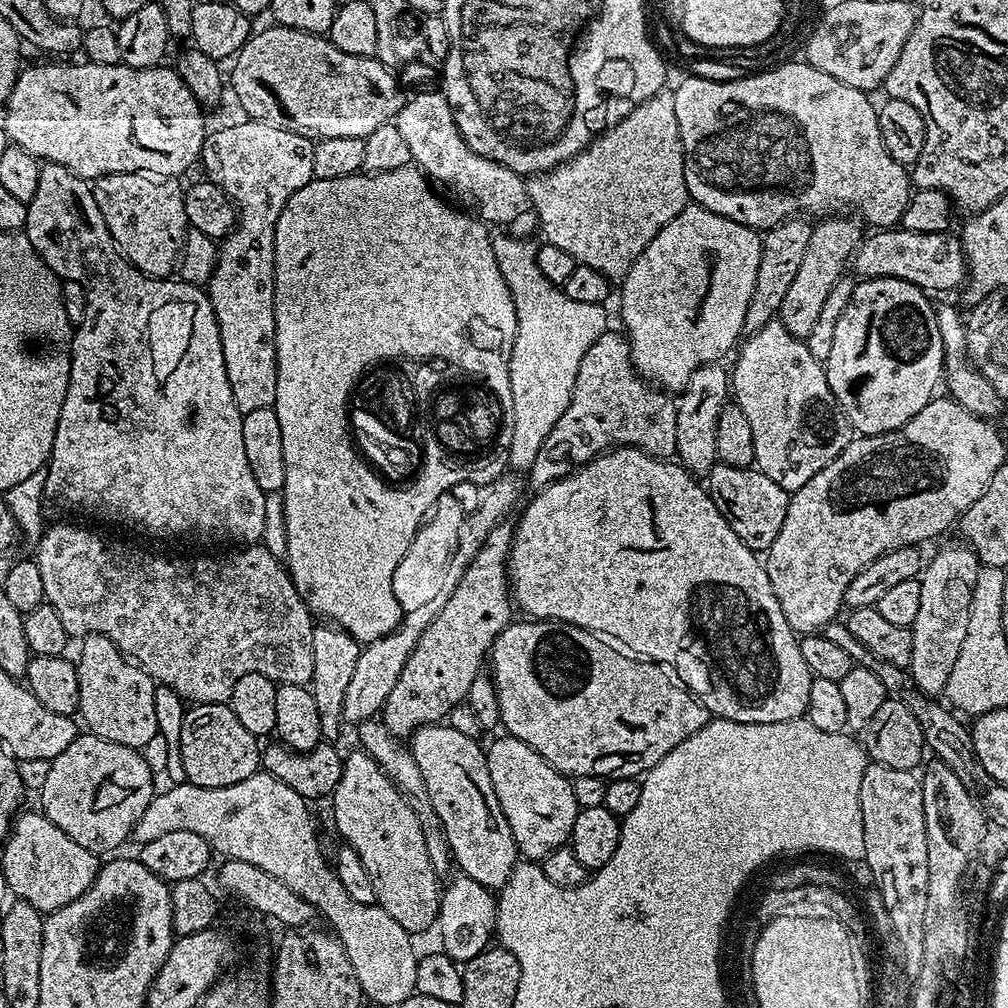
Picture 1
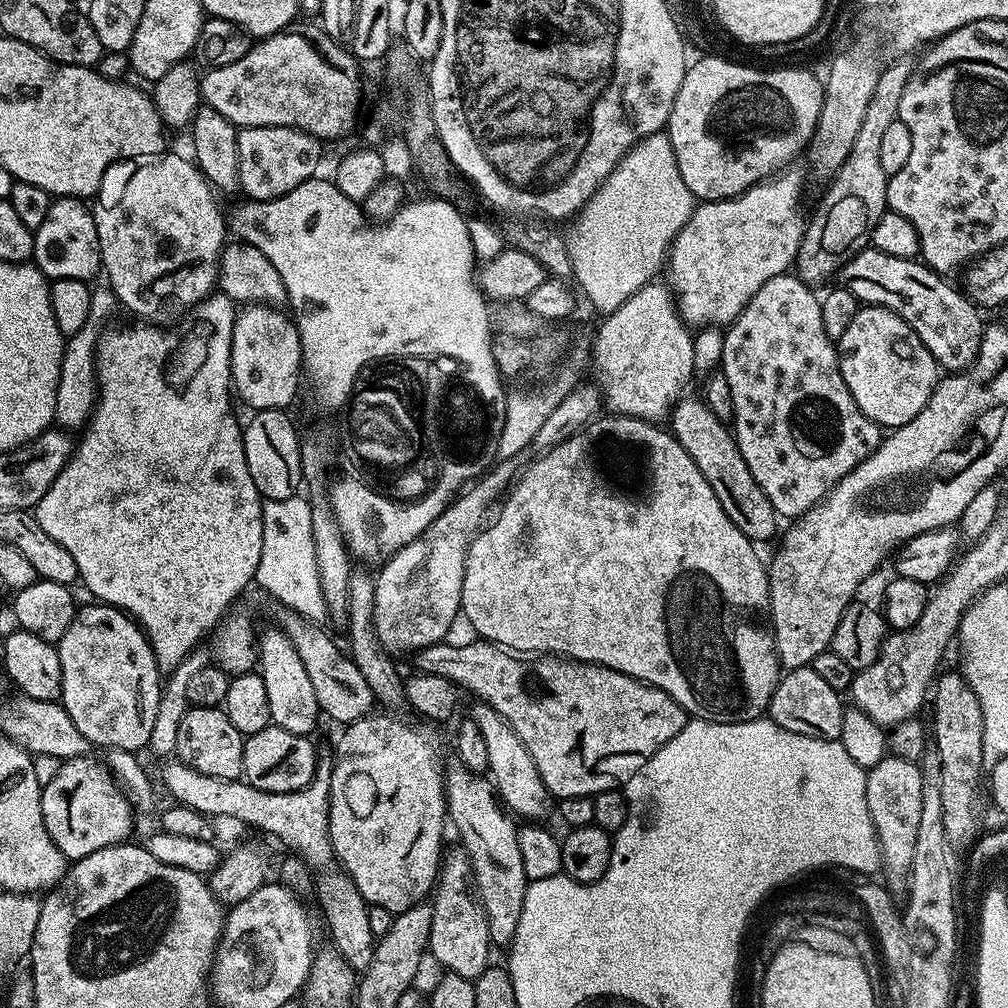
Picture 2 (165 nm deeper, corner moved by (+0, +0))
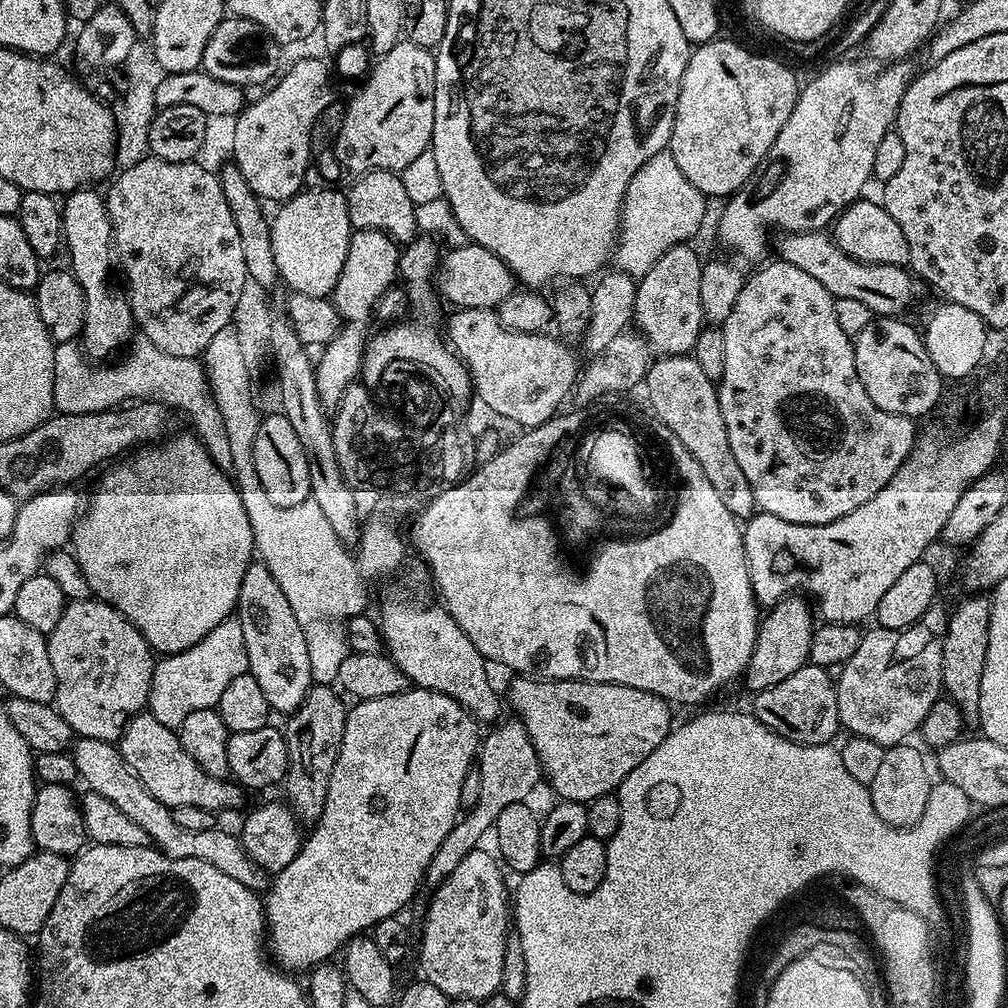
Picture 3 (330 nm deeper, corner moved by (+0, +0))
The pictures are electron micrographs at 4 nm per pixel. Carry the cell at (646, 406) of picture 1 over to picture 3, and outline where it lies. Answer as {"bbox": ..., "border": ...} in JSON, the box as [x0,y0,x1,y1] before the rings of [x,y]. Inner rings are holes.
{"bbox":[634,243,706,357],"border":[[[691,243],[670,246],[646,274],[639,277],[636,286],[636,301],[634,302],[634,324],[639,335],[646,338],[646,343],[657,357],[662,356],[687,356],[693,346],[698,342],[698,334],[705,327],[706,321],[702,314],[702,270],[704,264],[698,253],[692,249]]]}

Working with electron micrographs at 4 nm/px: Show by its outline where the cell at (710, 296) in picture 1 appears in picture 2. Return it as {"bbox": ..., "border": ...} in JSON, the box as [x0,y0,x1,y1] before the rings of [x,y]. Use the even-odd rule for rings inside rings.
{"bbox":[666,183,806,326],"border":[[[772,183],[753,184],[741,196],[733,196],[727,200],[706,200],[693,207],[691,218],[686,222],[686,226],[682,226],[682,230],[674,238],[666,257],[666,273],[668,272],[669,280],[667,283],[670,285],[671,291],[678,297],[678,311],[685,324],[689,326],[727,326],[731,324],[740,315],[740,311],[748,305],[750,298],[754,298],[754,294],[758,294],[758,290],[764,283],[775,276],[785,275],[795,265],[796,255],[804,237],[806,220],[805,217],[800,217],[800,200],[796,197],[795,190],[779,188],[778,185]]]}

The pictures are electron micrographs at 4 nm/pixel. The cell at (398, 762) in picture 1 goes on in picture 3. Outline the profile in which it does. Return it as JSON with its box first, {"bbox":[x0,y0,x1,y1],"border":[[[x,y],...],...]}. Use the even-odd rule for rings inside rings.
{"bbox":[420,850,510,1000],"border":[[[485,850],[466,854],[458,862],[454,874],[435,885],[428,913],[424,916],[424,929],[420,932],[420,968],[423,979],[428,980],[442,994],[452,1000],[489,1000],[500,992],[502,982],[502,958],[506,954],[506,942],[510,935],[510,888],[504,885],[504,876],[497,857]]]}

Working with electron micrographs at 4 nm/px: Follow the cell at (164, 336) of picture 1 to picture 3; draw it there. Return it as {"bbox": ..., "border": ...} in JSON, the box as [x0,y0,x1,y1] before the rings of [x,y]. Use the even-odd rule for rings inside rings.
{"bbox":[70,435,254,656],"border":[[[169,435],[163,442],[152,442],[141,447],[137,451],[140,453],[133,460],[121,459],[116,462],[121,462],[121,464],[113,463],[111,465],[113,468],[101,478],[100,485],[97,486],[96,493],[92,496],[92,501],[89,504],[87,501],[86,511],[77,519],[70,541],[70,548],[76,557],[78,566],[82,566],[82,574],[86,578],[86,582],[90,582],[93,597],[104,601],[112,608],[117,608],[144,635],[144,640],[153,653],[164,656],[173,656],[202,642],[202,638],[206,638],[206,634],[210,630],[214,630],[214,626],[218,626],[218,622],[229,619],[235,613],[238,594],[242,590],[242,578],[245,576],[249,564],[254,560],[250,520],[247,517],[246,508],[243,506],[235,479],[225,469],[219,468],[215,464],[195,435],[171,436]]]}

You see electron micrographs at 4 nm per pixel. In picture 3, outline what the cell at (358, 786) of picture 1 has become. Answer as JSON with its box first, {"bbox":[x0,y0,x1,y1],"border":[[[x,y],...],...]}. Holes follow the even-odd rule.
{"bbox":[263,686,482,974],"border":[[[412,686],[407,691],[392,694],[389,697],[370,698],[353,704],[347,709],[345,734],[342,737],[342,746],[338,752],[333,773],[330,774],[329,789],[326,791],[325,809],[322,810],[322,816],[315,827],[307,833],[294,862],[290,862],[290,866],[275,873],[270,887],[263,897],[267,951],[270,953],[271,959],[281,969],[291,970],[296,974],[300,974],[303,968],[311,970],[317,964],[331,961],[335,957],[332,955],[335,952],[337,955],[353,936],[367,933],[378,922],[382,922],[382,918],[390,918],[403,913],[403,908],[415,898],[420,884],[425,883],[424,875],[430,866],[430,858],[434,858],[434,854],[438,854],[438,846],[442,846],[442,838],[446,838],[446,834],[450,834],[450,830],[456,825],[457,819],[461,815],[462,782],[466,782],[466,774],[474,767],[482,739],[478,722],[459,702],[441,692],[432,692],[428,688]]]}

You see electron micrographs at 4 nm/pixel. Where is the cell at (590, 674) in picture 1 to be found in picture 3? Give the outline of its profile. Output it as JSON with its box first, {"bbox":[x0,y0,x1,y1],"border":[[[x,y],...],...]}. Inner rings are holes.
{"bbox":[506,678,674,802],"border":[[[516,678],[509,690],[508,696],[506,692],[506,700],[512,703],[515,715],[526,726],[530,734],[530,742],[534,742],[534,750],[540,759],[540,770],[543,779],[548,780],[548,784],[557,792],[560,800],[579,800],[587,802],[598,798],[599,796],[607,796],[613,790],[619,789],[621,782],[626,778],[626,774],[630,774],[630,770],[634,770],[634,766],[638,766],[638,762],[642,762],[642,758],[646,758],[654,750],[658,750],[658,746],[662,746],[662,742],[668,737],[668,733],[674,727],[674,719],[672,720],[673,709],[670,707],[669,701],[663,700],[661,696],[650,694],[646,690],[638,690],[631,688],[625,684],[590,684],[586,680],[546,680],[543,678]]]}

